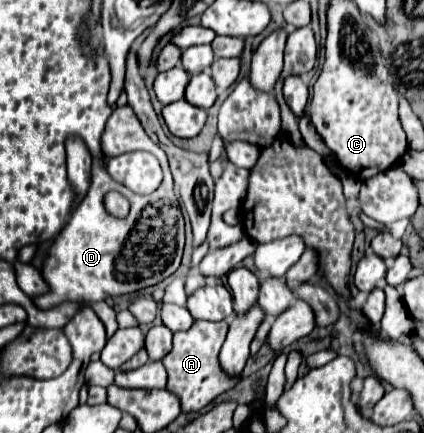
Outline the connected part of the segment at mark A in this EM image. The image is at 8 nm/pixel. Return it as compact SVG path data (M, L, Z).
M195 321L191 329L177 331L173 335L173 349L163 357L163 365L167 369L169 381L167 389L181 397L183 411L199 411L207 403L211 403L219 393L233 389L241 377L227 377L219 363L219 351L227 335L227 321L211 323L211 321Z

